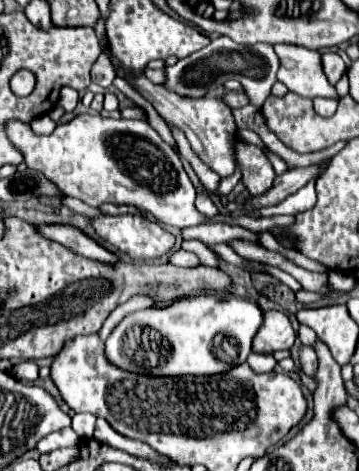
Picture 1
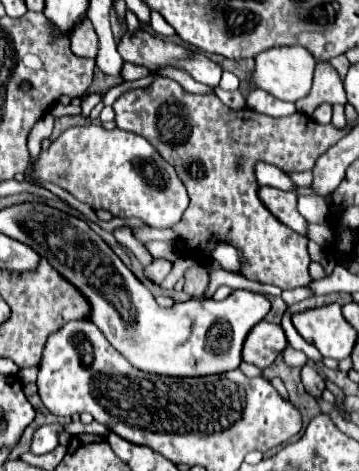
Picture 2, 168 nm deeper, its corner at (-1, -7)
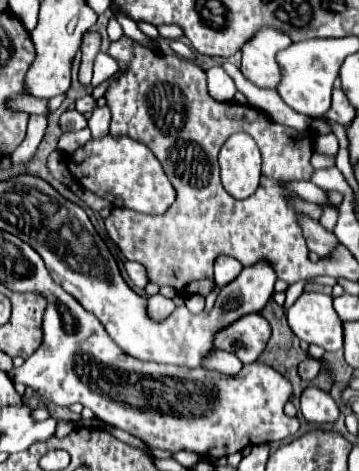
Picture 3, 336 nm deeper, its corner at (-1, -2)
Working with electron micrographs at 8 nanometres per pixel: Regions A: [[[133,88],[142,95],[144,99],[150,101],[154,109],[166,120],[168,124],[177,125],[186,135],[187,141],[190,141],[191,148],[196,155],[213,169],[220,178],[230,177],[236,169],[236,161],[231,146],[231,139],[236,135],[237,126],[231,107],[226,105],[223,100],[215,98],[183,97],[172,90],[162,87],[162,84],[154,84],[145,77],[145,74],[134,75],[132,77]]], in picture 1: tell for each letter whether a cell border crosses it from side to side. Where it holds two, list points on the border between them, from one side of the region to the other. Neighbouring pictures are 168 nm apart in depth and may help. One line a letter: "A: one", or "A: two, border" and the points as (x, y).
A: one

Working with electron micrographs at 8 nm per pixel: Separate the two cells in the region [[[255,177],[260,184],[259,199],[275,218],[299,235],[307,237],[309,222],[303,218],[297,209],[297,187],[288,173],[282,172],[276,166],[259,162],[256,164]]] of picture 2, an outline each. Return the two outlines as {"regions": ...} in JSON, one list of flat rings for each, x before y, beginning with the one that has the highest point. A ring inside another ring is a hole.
{"regions":[[[265,162,256,164,255,177,260,186,270,186,285,192,295,192,298,187,293,183,288,173,282,172,276,166]],[[260,186,259,199,275,218,299,235,307,237,309,222,303,218,297,209,298,196,295,192,285,192,270,186]]]}

